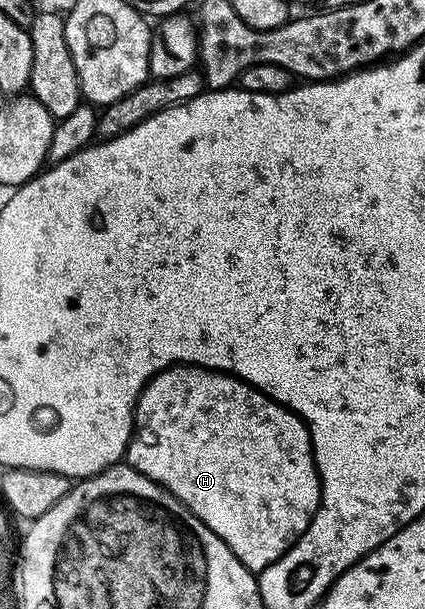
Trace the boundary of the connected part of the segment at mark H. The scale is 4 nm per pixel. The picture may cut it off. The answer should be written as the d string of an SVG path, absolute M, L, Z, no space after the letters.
M174 364L172 368L165 368L150 378L137 400L137 410L133 413L133 436L123 460L130 468L139 470L139 474L162 484L172 496L179 498L179 502L183 502L183 506L187 506L187 510L191 510L191 514L195 514L199 522L208 526L232 550L235 558L239 558L239 562L243 562L243 566L254 574L259 574L264 568L274 564L305 533L321 504L321 480L317 476L311 434L304 420L290 408L285 408L271 397L264 396L257 388L252 388L245 380L230 376L228 372L199 368L196 364Z

